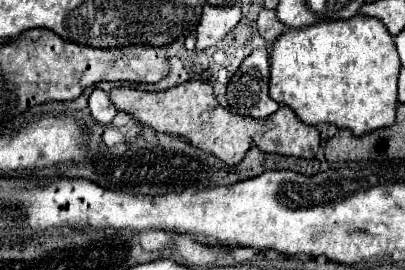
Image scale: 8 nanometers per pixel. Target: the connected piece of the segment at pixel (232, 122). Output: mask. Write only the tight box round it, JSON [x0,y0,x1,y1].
[110,80,320,164]

